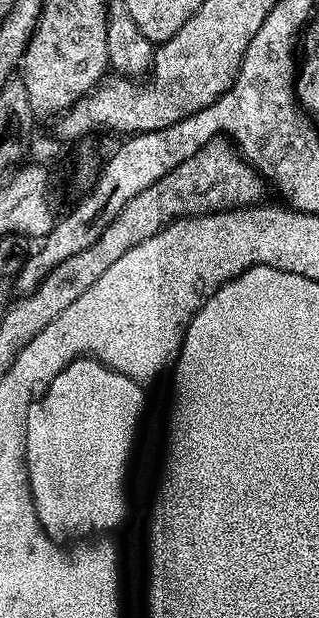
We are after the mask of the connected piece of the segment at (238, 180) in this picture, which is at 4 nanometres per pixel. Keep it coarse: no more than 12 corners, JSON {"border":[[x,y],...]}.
{"border":[[206,145],[129,202],[132,245],[262,201],[232,145]]}

